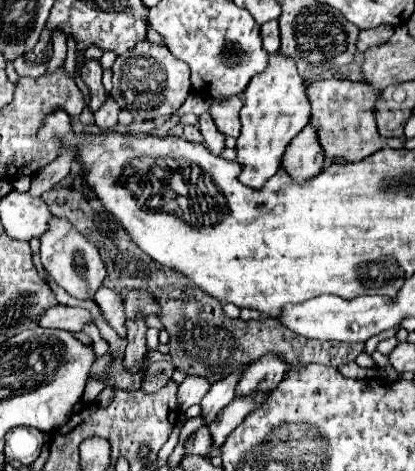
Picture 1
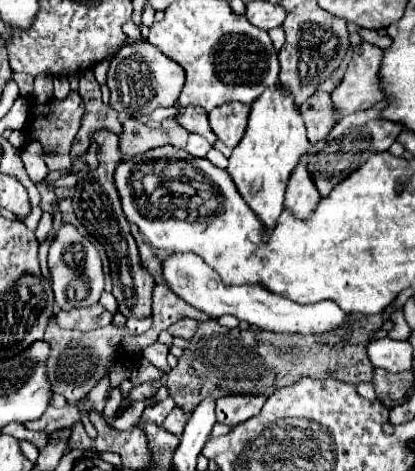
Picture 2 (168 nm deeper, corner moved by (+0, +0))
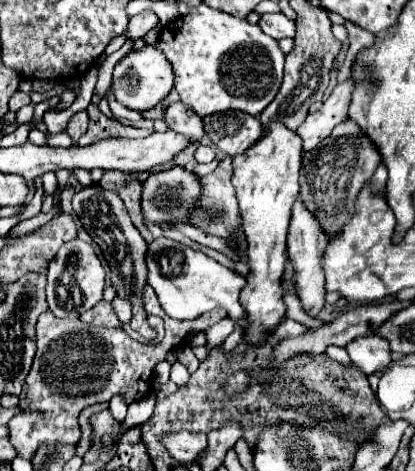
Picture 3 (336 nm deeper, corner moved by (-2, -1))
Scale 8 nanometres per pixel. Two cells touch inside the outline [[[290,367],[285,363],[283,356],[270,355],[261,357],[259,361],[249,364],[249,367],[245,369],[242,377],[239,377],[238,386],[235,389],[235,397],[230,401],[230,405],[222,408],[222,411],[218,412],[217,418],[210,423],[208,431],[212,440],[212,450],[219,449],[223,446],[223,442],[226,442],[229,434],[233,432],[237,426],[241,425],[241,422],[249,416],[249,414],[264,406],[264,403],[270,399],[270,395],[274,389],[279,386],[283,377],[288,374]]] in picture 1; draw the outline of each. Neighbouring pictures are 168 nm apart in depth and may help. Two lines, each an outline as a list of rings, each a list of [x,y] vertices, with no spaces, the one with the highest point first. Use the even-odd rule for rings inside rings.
[[[270,355],[249,364],[235,389],[237,397],[252,396],[255,392],[269,393],[279,386],[290,367],[283,356]]]
[[[269,391],[269,393],[255,392],[252,394],[252,396],[235,396],[233,400],[230,401],[230,405],[222,408],[222,411],[218,412],[217,418],[215,418],[215,420],[208,426],[208,431],[210,433],[213,445],[212,450],[216,448],[219,449],[220,447],[222,447],[223,442],[226,442],[226,439],[228,439],[229,434],[231,434],[233,430],[237,428],[237,426],[241,425],[241,422],[245,420],[245,418],[247,418],[249,414],[260,409],[261,406],[264,406],[264,403],[268,399],[270,399],[270,395],[272,393],[273,391]]]

